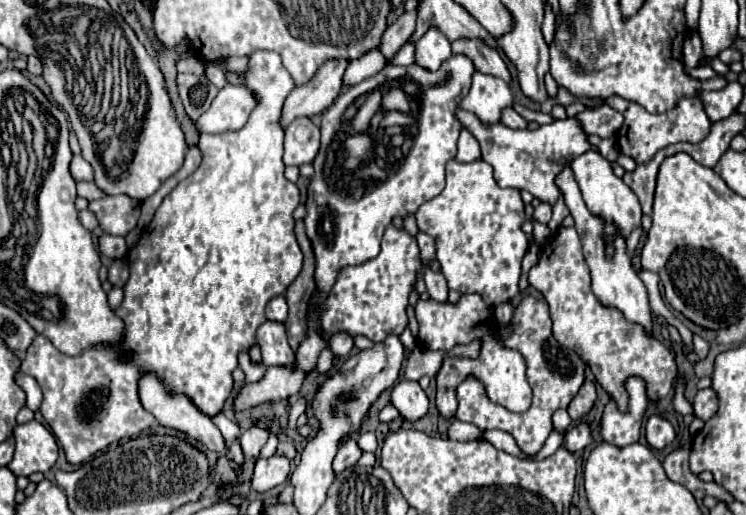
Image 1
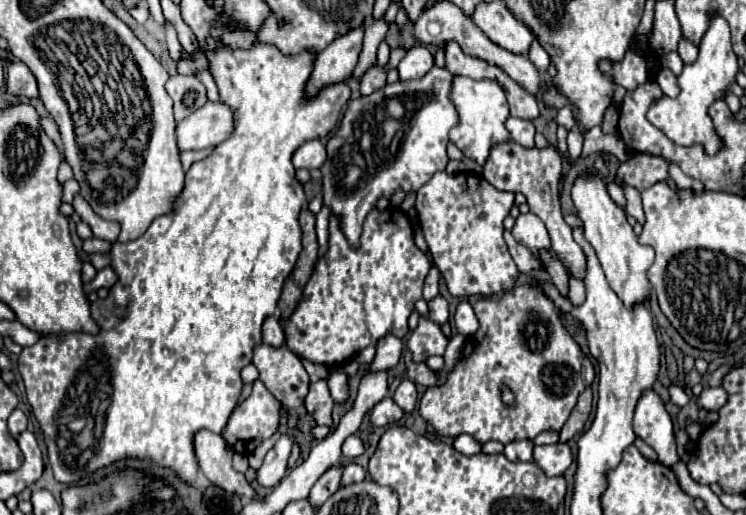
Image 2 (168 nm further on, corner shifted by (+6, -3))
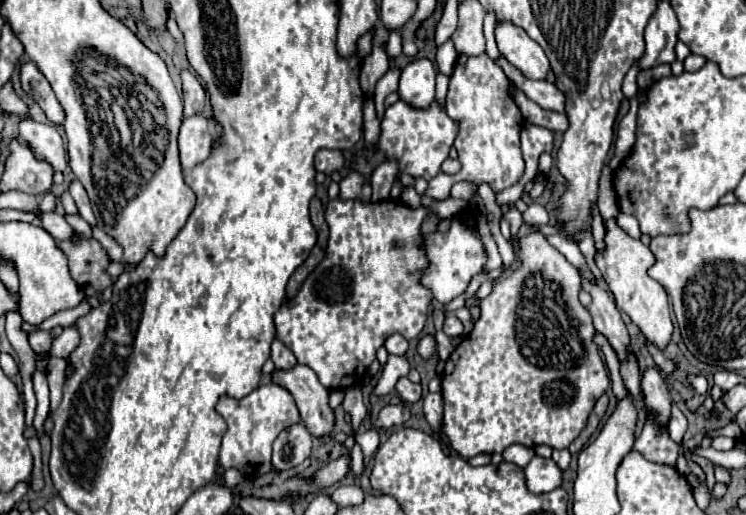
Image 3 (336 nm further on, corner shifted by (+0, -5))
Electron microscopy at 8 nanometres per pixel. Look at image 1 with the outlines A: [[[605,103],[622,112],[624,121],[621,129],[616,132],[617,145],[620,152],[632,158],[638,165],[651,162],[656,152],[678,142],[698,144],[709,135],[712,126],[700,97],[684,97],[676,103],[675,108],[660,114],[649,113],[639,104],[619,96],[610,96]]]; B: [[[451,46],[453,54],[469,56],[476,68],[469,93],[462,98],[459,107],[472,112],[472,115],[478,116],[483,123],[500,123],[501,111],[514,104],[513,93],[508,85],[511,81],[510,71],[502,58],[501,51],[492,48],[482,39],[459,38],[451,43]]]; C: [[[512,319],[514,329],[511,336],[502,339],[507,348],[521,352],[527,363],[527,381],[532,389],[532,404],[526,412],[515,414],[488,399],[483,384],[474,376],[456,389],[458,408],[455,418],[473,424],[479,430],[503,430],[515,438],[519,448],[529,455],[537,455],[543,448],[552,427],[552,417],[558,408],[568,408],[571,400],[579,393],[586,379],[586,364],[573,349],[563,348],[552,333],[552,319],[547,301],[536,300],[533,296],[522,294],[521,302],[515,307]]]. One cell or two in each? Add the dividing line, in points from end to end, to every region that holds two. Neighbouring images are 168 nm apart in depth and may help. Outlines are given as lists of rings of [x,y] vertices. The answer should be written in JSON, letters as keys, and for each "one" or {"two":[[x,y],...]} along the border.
{"A":"one","B":{"two":[[476,71],[496,75],[508,83]]},"C":"one"}

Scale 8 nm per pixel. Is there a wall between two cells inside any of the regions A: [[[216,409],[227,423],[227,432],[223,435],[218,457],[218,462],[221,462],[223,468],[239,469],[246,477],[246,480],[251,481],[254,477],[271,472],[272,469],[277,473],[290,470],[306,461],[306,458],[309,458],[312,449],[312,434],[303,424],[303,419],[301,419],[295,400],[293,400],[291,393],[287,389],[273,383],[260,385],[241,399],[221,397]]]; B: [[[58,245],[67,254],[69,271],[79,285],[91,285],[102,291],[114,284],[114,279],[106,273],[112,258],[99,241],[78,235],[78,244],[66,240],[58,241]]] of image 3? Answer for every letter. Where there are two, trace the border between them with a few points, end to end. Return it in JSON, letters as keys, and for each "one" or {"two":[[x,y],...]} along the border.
{"A":{"two":[[302,424],[297,423],[287,426],[274,439],[270,458],[272,468]]},"B":"one"}

